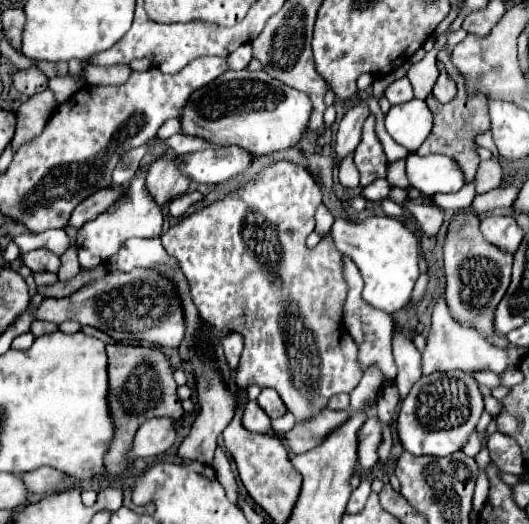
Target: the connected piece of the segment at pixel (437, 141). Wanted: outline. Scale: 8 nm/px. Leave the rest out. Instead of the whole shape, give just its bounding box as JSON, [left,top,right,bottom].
[416,51,490,183]

